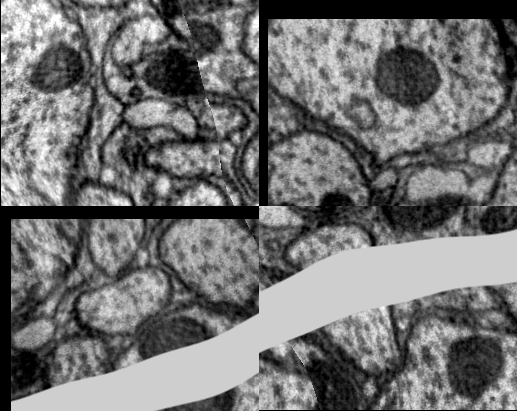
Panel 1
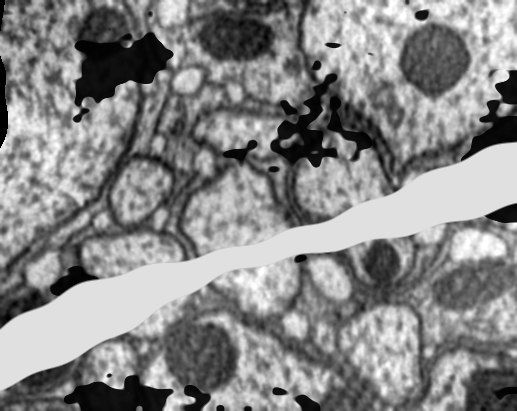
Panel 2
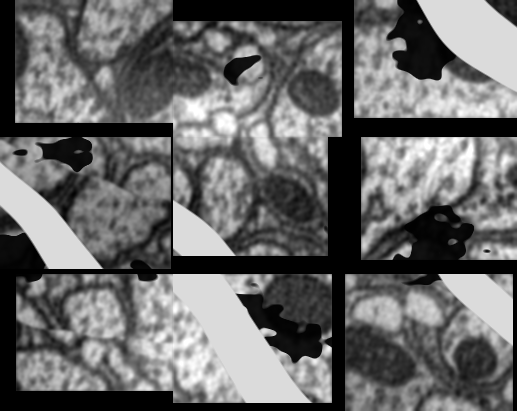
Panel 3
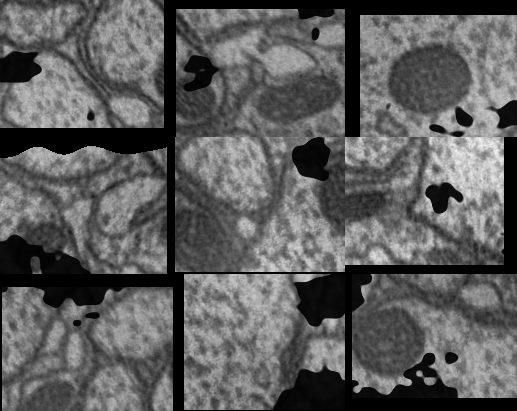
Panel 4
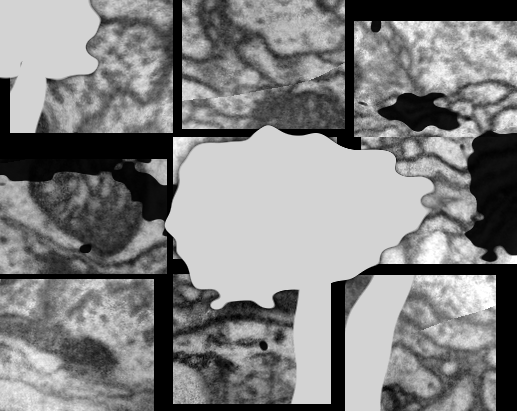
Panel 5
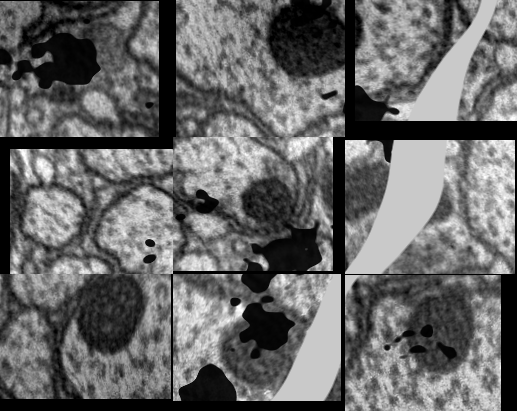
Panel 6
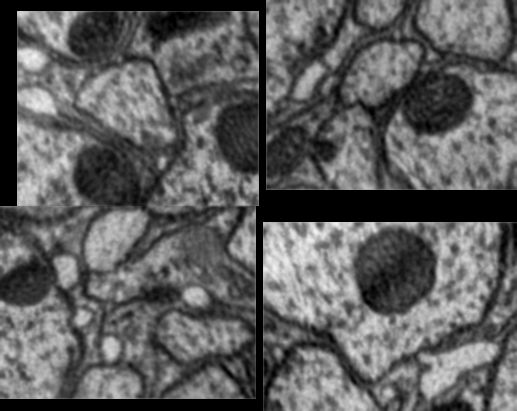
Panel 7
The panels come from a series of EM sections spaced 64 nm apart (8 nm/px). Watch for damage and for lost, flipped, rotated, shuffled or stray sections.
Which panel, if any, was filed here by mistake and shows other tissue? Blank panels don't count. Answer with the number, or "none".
5

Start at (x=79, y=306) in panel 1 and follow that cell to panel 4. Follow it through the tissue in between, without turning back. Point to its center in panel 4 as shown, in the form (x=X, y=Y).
(x=138, y=327)

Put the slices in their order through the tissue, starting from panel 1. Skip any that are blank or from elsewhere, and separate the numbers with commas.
1, 2, 3, 4, 6, 7

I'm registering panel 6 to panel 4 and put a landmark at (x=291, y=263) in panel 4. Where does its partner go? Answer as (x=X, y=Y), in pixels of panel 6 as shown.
(x=381, y=396)

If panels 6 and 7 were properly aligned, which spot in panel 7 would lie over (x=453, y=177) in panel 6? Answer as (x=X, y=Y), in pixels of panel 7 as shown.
(x=480, y=383)

